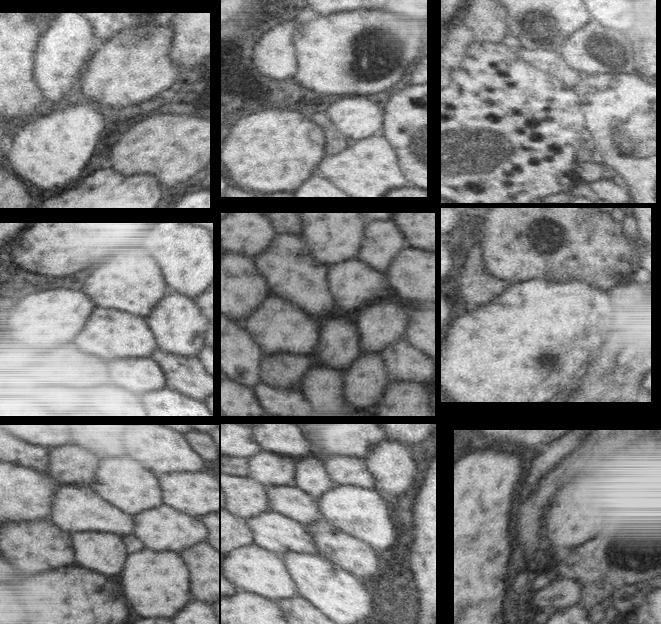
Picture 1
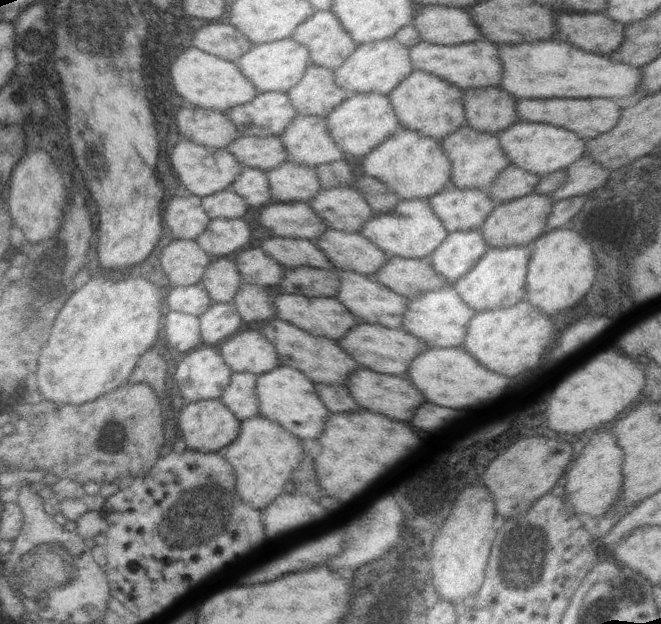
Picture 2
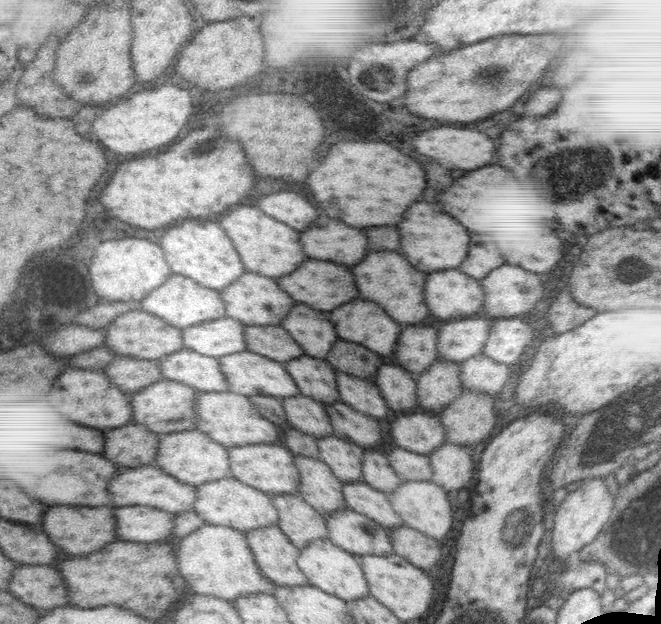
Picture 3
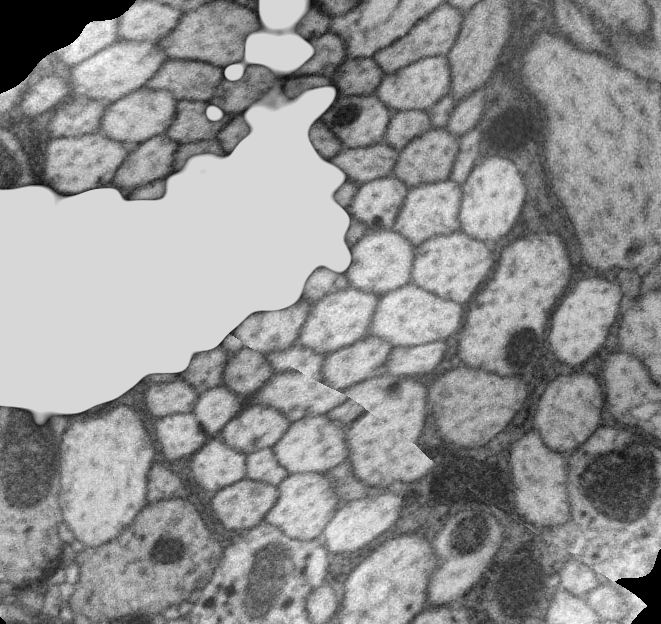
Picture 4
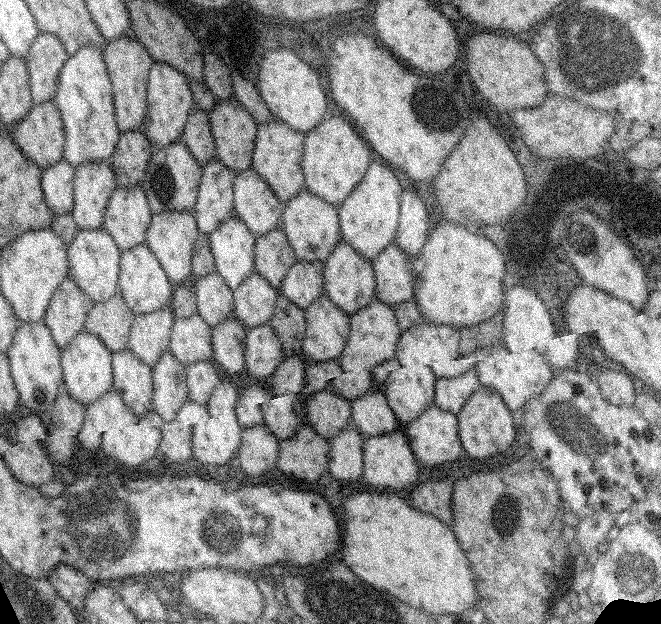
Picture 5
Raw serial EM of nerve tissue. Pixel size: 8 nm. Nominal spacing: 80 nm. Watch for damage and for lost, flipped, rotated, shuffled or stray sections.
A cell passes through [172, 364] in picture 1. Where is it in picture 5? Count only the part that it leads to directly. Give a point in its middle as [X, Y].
[273, 257]

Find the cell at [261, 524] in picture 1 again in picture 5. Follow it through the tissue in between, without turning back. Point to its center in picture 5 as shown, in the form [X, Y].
[131, 376]

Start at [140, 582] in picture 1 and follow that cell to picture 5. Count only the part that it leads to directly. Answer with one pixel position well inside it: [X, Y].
[30, 268]

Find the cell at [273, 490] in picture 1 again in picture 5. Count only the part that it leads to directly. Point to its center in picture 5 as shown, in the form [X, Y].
[168, 374]

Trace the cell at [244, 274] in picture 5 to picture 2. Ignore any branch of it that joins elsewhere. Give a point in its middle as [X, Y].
[414, 229]

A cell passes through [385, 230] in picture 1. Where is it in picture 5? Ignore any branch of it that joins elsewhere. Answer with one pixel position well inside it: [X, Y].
[452, 394]

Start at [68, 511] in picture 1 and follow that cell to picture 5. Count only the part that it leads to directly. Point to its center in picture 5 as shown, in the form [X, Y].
[95, 182]

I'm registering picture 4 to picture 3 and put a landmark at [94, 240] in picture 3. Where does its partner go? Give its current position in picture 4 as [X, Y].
[536, 183]

